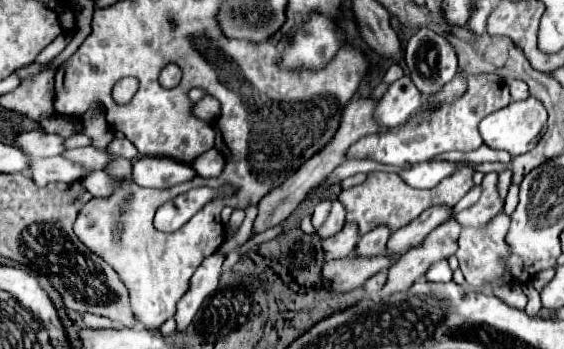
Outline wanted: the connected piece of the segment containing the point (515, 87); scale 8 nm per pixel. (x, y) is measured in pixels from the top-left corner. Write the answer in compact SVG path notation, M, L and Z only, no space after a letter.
M509 80L508 86L512 101L525 100L529 96L529 88L521 80Z

